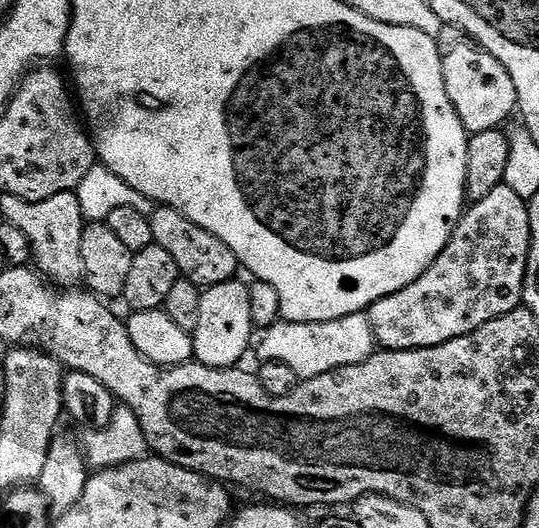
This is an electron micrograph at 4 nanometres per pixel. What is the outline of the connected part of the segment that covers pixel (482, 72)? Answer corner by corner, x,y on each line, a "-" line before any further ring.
465,43
443,54
443,59
446,95
450,95
450,103
469,134
500,129
503,121
517,112
514,79
494,55
475,43

